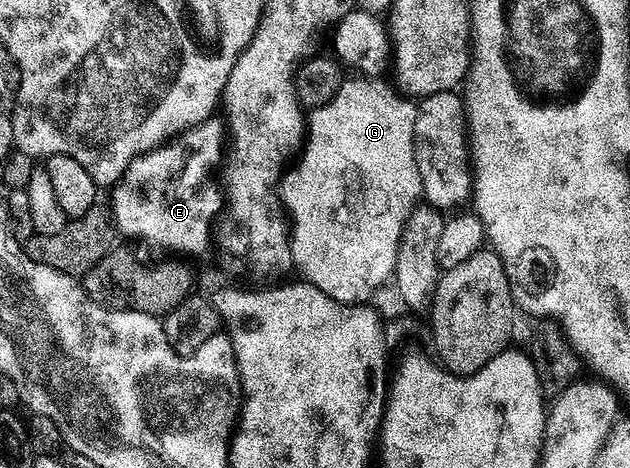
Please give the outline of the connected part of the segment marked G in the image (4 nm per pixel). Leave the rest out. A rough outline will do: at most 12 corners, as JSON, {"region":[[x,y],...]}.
{"region":[[353,77],[280,198],[293,270],[366,303],[422,199],[417,106]]}

